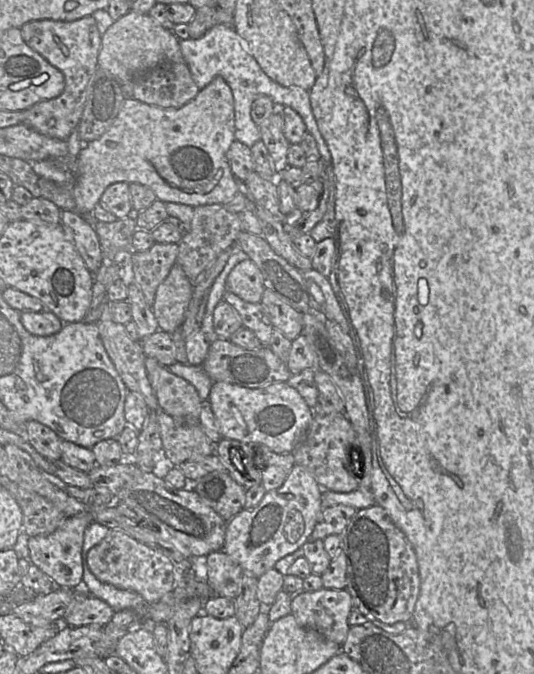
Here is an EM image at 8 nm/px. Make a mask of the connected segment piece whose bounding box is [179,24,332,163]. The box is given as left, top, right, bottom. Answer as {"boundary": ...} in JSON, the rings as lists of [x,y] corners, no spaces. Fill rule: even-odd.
{"boundary":[[[216,24],[208,29],[202,37],[181,39],[179,44],[183,58],[199,89],[206,87],[218,76],[222,77],[231,88],[234,98],[236,141],[252,147],[261,140],[259,128],[251,117],[251,107],[258,96],[265,95],[276,103],[276,106],[290,107],[301,116],[307,132],[314,137],[317,143],[322,160],[332,163],[330,151],[318,129],[311,109],[309,90],[297,86],[286,87],[269,78],[251,54],[246,42],[232,26]]]}

